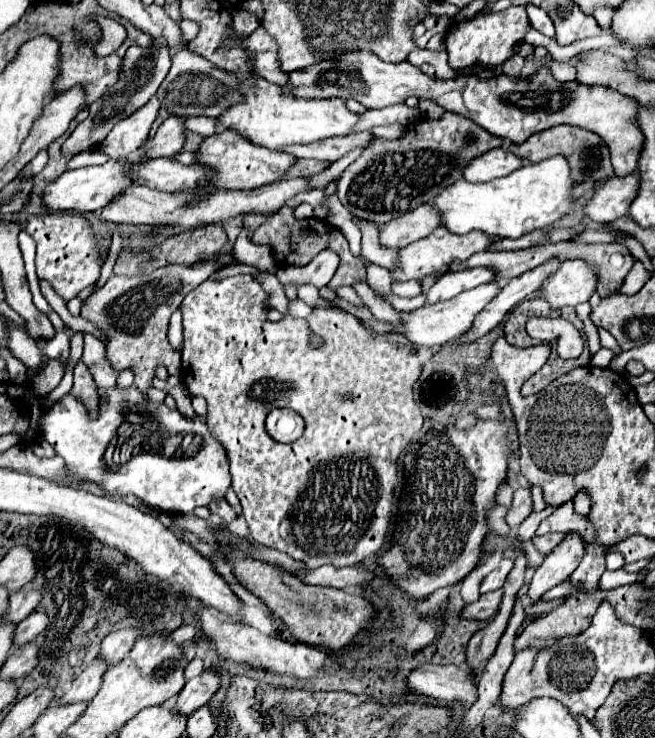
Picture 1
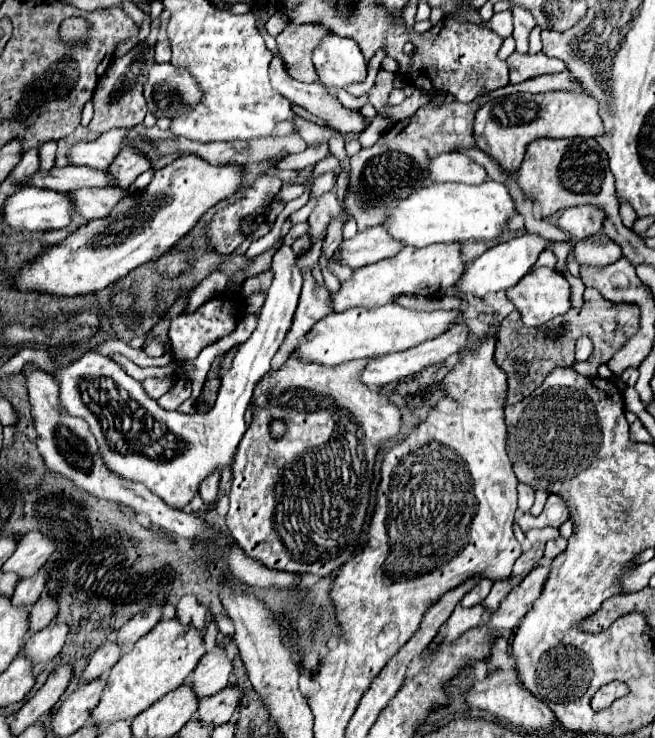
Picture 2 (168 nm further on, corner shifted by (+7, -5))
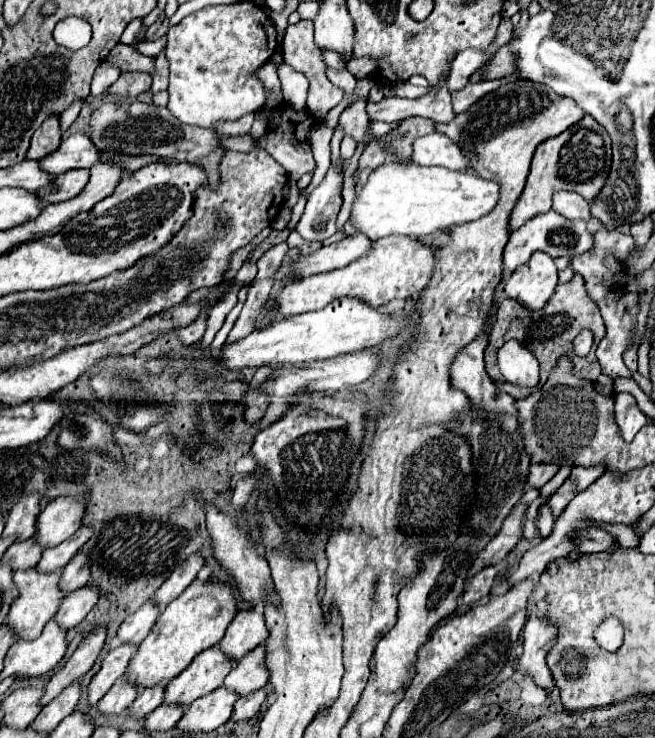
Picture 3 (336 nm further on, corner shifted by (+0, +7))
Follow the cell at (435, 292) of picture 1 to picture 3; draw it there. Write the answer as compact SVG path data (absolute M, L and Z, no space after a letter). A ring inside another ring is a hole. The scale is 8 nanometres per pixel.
M550 210L542 216L534 216L524 226L512 230L510 240L508 240L504 254L502 254L502 264L508 272L514 272L518 266L524 266L536 250L542 250L542 252L550 254L552 258L556 258L556 256L570 256L572 258L578 252L586 252L586 248L590 248L590 244L592 244L592 234L586 230L586 222L566 220L558 212Z

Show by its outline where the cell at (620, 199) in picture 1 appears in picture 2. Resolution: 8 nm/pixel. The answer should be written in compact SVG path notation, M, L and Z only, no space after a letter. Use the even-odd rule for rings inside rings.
M593 206L565 208L557 218L557 228L561 228L563 232L569 232L575 240L583 240L601 230L603 216L605 214Z

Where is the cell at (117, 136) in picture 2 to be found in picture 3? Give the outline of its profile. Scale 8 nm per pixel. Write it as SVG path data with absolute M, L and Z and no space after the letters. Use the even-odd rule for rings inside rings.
M76 132L62 140L56 152L46 156L40 164L50 170L54 176L68 172L72 168L92 168L100 158L100 150L92 142L92 138L84 132Z

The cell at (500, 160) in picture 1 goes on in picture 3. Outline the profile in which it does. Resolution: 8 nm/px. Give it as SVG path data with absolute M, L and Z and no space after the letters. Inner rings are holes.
M428 134L414 142L414 154L412 160L422 166L444 166L448 170L466 172L470 170L470 158L466 152L450 142L446 134Z

